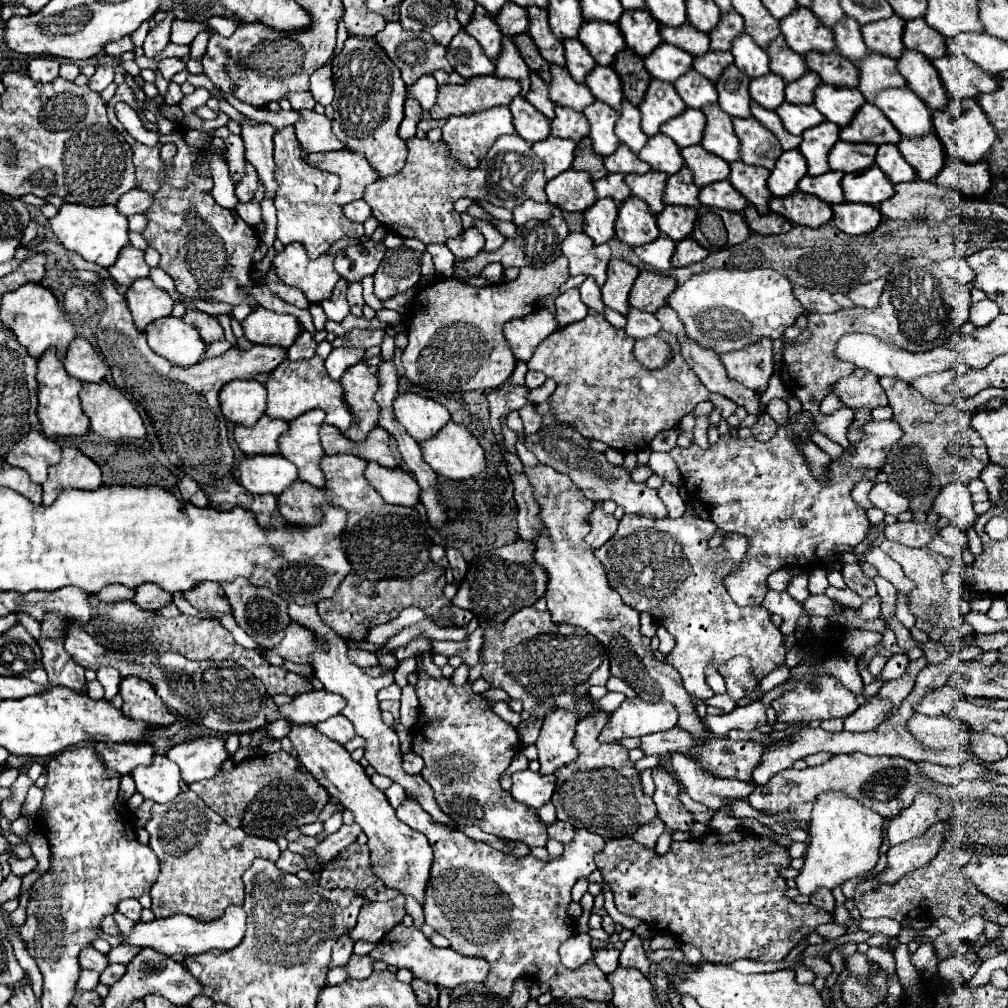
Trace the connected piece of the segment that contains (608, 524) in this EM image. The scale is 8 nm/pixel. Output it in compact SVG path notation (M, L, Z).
M595 506L595 510L587 516L587 522L591 524L591 532L587 536L587 544L591 548L599 548L603 546L617 530L617 520L613 514L607 514L603 512L601 506Z

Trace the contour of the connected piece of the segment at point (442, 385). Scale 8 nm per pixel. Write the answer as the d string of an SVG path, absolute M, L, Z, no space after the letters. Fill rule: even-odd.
M559 256L547 266L525 266L517 280L473 288L455 278L435 280L413 302L409 346L403 350L405 376L433 392L499 388L515 368L515 356L503 340L503 324L537 310L537 296L553 294L569 278L569 262Z

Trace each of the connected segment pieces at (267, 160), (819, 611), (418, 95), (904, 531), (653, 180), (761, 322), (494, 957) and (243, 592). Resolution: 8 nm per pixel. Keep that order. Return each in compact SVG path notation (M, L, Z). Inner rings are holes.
M251 120L241 122L241 138L245 142L245 158L255 166L265 190L275 196L275 162L273 162L273 134L275 128L269 124L255 124Z
M809 594L807 600L801 602L803 610L805 610L809 616L827 616L827 614L831 614L833 604L835 604L835 602L833 602L831 598L827 598L825 594L819 594L819 596Z
M421 76L415 84L407 86L407 96L415 98L423 110L429 110L437 98L437 82L433 76Z
M895 522L891 526L885 526L885 530L883 530L887 540L899 542L899 544L911 546L911 548L927 546L933 532L935 532L935 528L925 524L925 522L923 524L919 524L919 522Z
M649 170L647 174L627 174L625 184L631 188L631 194L645 200L653 214L663 210L663 190L667 176L657 170Z
M757 268L757 270L709 270L691 276L685 284L677 286L675 292L667 298L667 304L679 314L685 324L687 336L697 340L707 348L715 348L715 352L733 352L741 350L759 338L779 338L783 330L803 314L801 302L793 296L793 284L779 272Z
M405 800L397 808L397 818L411 826L413 830L419 830L427 836L429 846L433 848L433 866L431 866L431 878L425 888L425 922L445 936L451 942L451 948L465 954L465 956L477 956L485 958L491 966L487 980L483 982L491 992L497 996L509 996L511 986L519 976L527 976L535 982L545 982L551 986L551 994L555 998L559 996L581 996L595 1002L611 1002L613 988L607 982L605 974L595 966L593 960L589 960L579 970L567 970L559 962L559 944L563 944L569 936L575 932L575 922L567 914L569 902L571 902L571 888L579 878L589 876L595 870L595 854L603 850L605 840L585 828L575 830L575 838L565 844L563 858L559 860L539 860L535 856L515 858L509 854L503 854L483 842L473 842L463 832L443 828L443 824L435 824L419 804L413 800Z
M233 580L227 584L221 584L221 588L225 590L229 604L233 608L233 616L237 620L237 624L261 646L261 648L275 648L279 646L279 642L285 636L285 626L287 622L291 622L289 614L287 614L287 602L279 596L275 596L271 590L267 588L251 588L251 584L247 584L247 580Z

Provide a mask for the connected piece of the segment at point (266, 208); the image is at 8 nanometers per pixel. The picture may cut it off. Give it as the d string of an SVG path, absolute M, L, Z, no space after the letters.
M265 196L261 204L262 220L265 223L264 235L261 241L269 248L273 246L277 233L277 217L274 198Z

